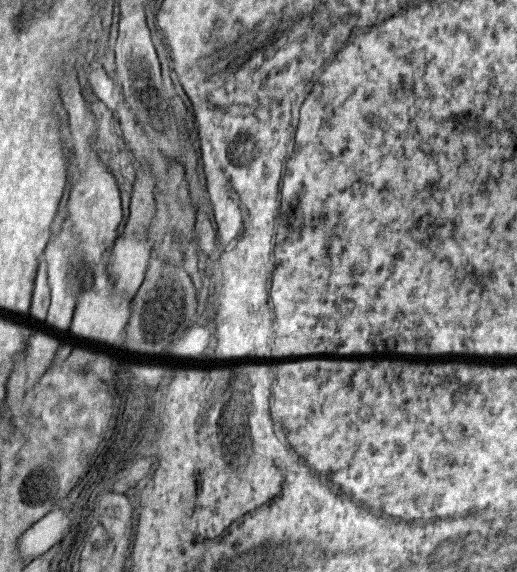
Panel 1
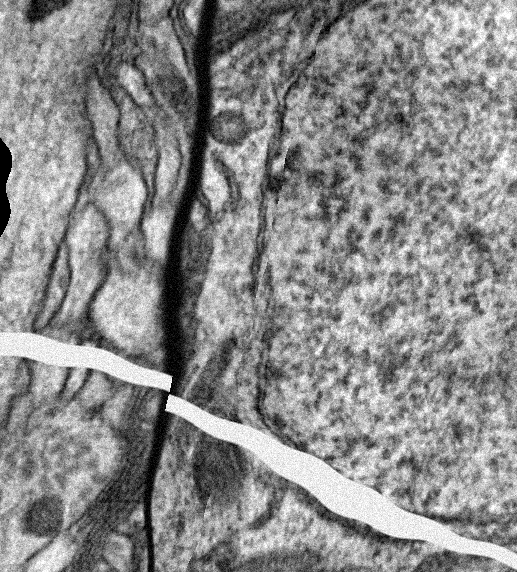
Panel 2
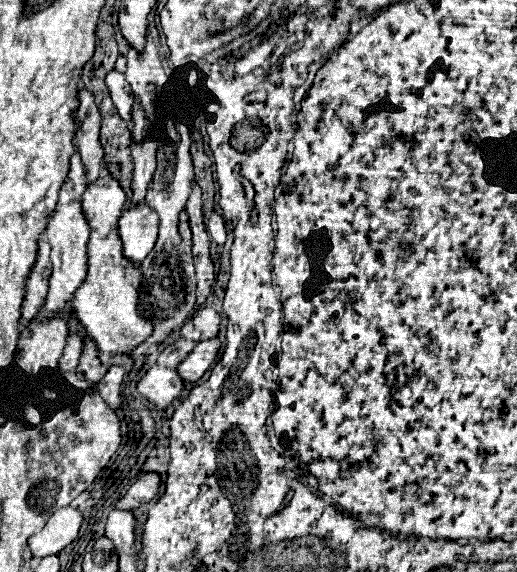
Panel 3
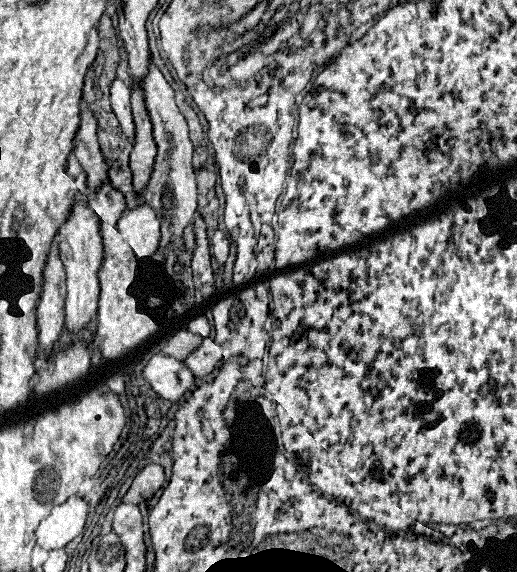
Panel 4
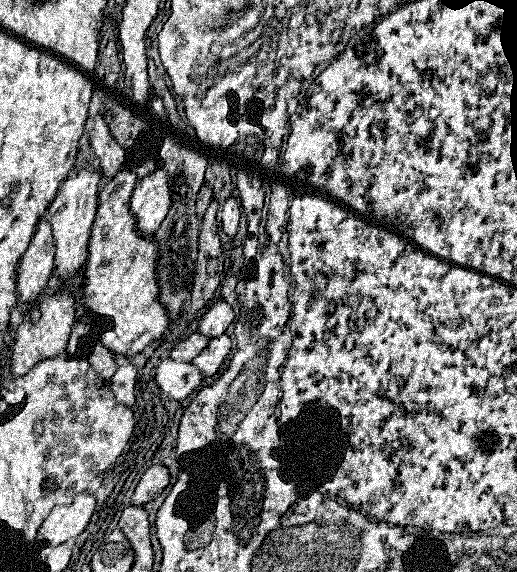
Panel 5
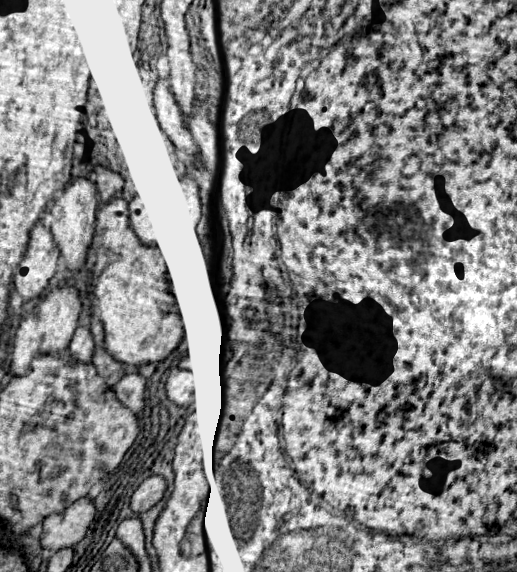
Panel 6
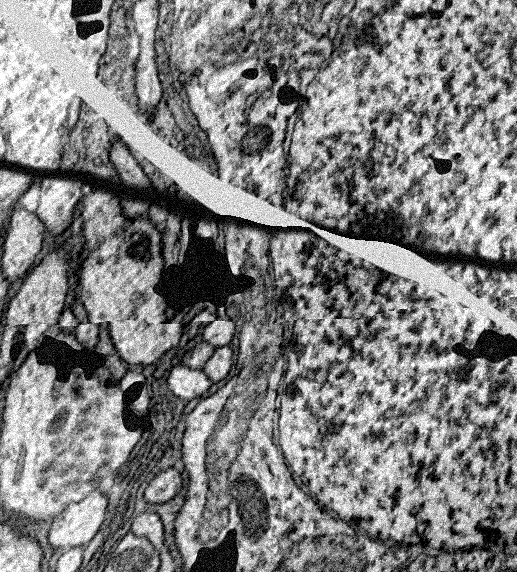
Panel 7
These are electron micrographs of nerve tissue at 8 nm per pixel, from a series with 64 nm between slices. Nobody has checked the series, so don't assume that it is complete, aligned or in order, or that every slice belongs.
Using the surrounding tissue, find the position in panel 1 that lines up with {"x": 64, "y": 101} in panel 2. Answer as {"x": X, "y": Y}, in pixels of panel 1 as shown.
{"x": 48, "y": 113}

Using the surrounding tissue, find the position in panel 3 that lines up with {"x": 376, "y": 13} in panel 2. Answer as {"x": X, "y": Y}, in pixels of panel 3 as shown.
{"x": 383, "y": 34}

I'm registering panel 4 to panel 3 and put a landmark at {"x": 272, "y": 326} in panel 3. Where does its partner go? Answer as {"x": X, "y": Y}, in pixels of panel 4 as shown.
{"x": 259, "y": 306}

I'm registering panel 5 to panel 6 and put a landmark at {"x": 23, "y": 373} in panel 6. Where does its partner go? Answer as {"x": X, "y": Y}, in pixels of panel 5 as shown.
{"x": 25, "y": 368}

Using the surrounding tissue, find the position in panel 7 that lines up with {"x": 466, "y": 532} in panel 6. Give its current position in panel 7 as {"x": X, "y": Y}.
{"x": 470, "y": 542}

